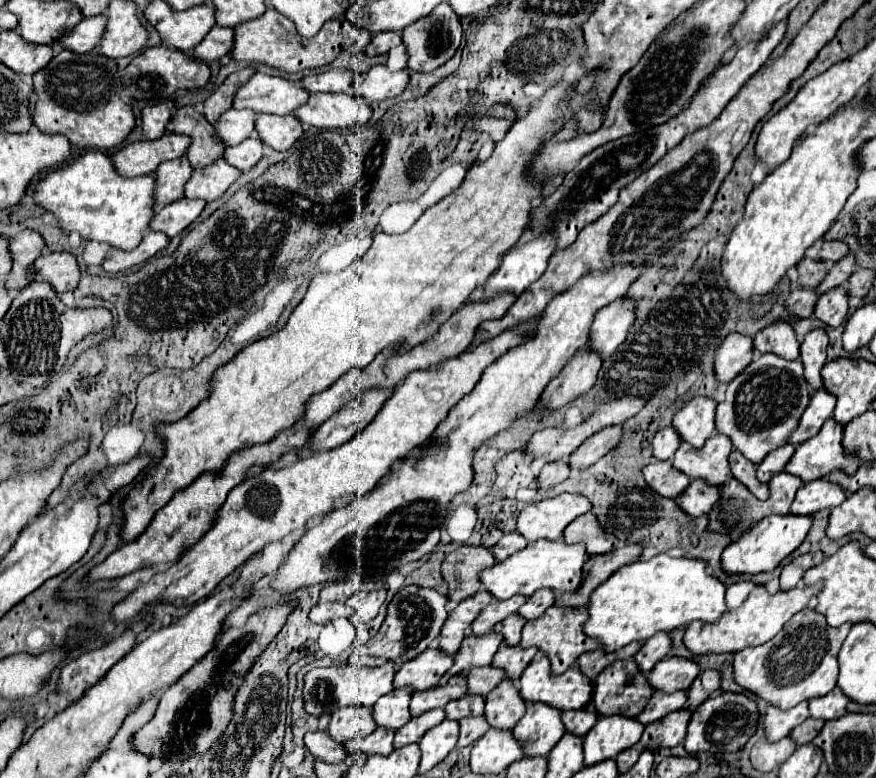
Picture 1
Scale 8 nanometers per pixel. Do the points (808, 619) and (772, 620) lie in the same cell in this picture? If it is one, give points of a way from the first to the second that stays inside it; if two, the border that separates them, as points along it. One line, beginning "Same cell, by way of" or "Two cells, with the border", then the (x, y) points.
Two cells, with the border (735, 652), (743, 651), (748, 647), (760, 646), (771, 641), (796, 613), (806, 608)

